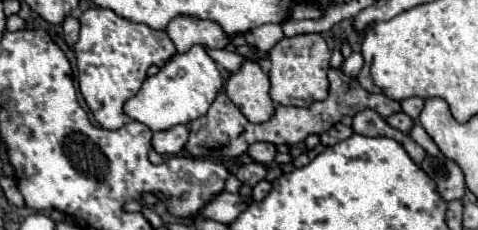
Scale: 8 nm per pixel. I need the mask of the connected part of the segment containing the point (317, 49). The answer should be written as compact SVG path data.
M318 33L296 35L290 39L284 37L270 51L270 63L272 65L268 77L270 77L270 97L274 103L304 107L328 97L326 73L330 69L330 49Z

